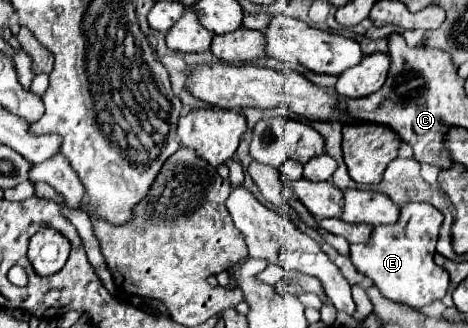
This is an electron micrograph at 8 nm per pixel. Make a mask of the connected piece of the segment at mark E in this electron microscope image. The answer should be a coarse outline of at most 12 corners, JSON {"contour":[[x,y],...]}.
{"contour":[[407,203],[351,245],[387,299],[421,309],[449,275],[433,261],[443,215]]}

